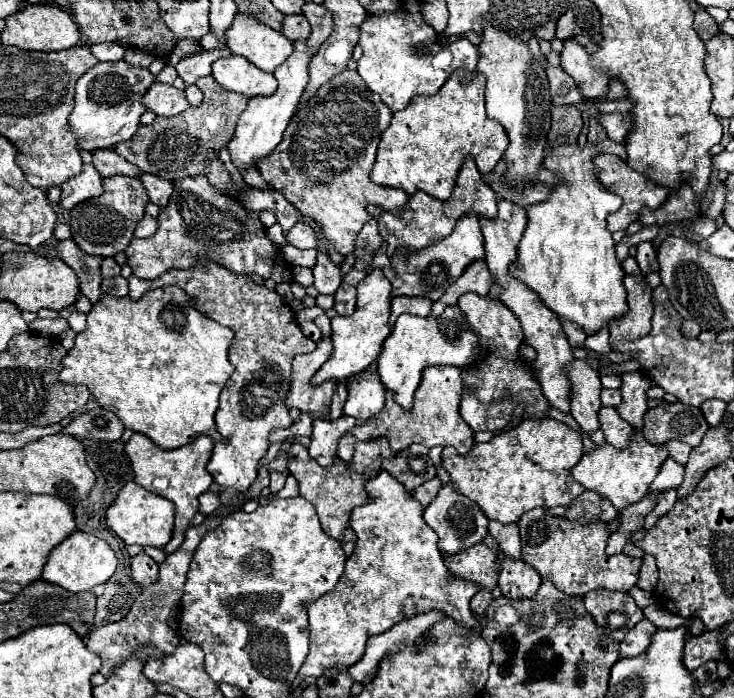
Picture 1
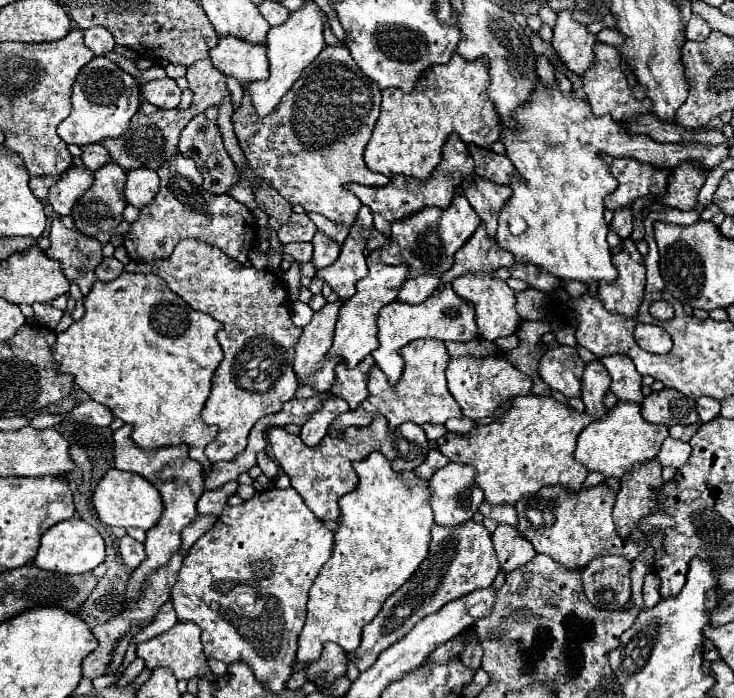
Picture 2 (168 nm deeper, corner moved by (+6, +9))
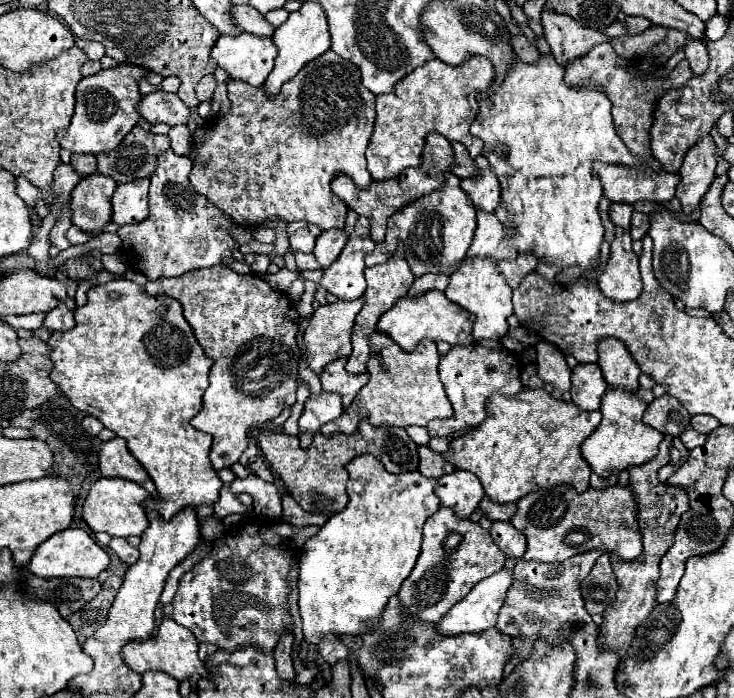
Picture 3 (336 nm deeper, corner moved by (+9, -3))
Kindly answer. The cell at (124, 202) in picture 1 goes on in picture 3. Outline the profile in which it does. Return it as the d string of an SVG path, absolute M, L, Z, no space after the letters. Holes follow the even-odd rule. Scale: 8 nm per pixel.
M103 174L81 178L71 192L73 224L87 234L99 234L111 222L111 196L117 182Z

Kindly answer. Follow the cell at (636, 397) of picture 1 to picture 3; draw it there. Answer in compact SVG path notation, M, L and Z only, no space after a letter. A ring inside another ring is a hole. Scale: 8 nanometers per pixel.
M605 338L599 342L599 368L609 384L609 388L621 388L635 392L639 388L639 366L627 352L625 344L615 338Z

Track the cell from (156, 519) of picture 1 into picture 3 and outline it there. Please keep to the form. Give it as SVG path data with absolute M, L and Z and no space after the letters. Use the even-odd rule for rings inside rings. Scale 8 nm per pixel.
M101 478L91 486L89 496L83 502L83 520L93 532L107 532L109 536L121 536L121 538L141 536L143 530L149 526L149 520L143 508L149 496L151 494L145 488L141 488L131 480Z

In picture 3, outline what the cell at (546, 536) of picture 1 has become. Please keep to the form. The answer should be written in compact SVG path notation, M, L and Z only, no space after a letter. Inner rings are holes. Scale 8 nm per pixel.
M559 484L549 490L533 492L517 502L517 512L511 524L527 538L525 560L537 562L563 562L575 554L601 550L617 554L619 560L637 560L643 552L641 534L635 516L635 500L629 488L609 486L605 490L585 490L579 494L569 484Z

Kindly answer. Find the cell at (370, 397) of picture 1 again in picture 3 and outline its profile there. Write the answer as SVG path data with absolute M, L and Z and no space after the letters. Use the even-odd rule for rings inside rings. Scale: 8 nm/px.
M339 358L333 364L327 366L327 372L321 374L321 384L325 392L331 394L339 394L343 398L343 408L347 410L347 406L353 402L355 394L367 384L369 376L367 374L347 374L345 370L345 362L347 358Z

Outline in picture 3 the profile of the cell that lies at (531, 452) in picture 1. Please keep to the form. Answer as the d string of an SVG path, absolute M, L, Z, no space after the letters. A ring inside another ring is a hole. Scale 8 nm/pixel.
M521 390L517 396L501 396L501 394L493 394L491 396L491 400L489 400L489 404L487 404L487 412L489 412L489 416L483 420L483 424L479 424L475 430L471 430L471 432L467 432L467 434L463 434L463 436L459 436L459 438L455 438L455 440L451 440L451 444L449 444L449 450L447 450L447 456L443 456L443 460L447 460L449 464L453 464L455 468L459 468L459 470L469 470L469 472L473 472L473 474L477 474L477 478L481 480L481 484L483 484L483 490L485 490L485 496L491 500L491 502L497 502L497 504L507 504L507 502L517 502L519 498L523 498L523 496L527 496L527 494L531 494L531 492L537 492L537 490L543 490L543 488L549 488L549 486L555 486L555 484L573 484L575 486L575 490L577 492L585 492L587 488L589 488L589 476L591 476L591 468L587 466L587 462L581 458L581 442L587 438L587 436L591 436L593 432L595 432L595 428L599 426L599 422L601 422L601 412L599 410L595 410L595 412L583 412L583 410L579 410L575 404L567 404L567 402L563 402L563 400L555 400L555 398L551 398L545 390Z

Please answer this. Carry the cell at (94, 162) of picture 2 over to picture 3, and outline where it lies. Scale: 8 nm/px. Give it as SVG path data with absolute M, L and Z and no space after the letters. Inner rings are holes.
M73 154L71 166L79 176L91 176L97 172L97 160L93 154Z

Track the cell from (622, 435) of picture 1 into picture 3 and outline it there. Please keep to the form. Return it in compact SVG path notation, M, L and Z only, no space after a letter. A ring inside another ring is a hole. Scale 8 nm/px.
M579 364L571 374L571 396L579 410L599 410L601 398L607 392L607 382L597 364Z

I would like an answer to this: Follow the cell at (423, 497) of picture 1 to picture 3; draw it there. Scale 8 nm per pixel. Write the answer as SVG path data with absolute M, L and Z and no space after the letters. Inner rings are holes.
M419 446L419 472L427 478L441 478L443 474L451 474L455 468L449 466L441 454L433 452L429 446Z

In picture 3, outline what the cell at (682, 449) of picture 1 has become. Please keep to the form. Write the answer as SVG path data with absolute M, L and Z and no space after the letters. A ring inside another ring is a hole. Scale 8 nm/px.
M689 428L687 432L683 432L683 434L679 436L679 440L681 440L681 444L683 444L687 450L693 450L693 448L697 448L697 446L703 446L705 440L707 440L707 436L701 434L701 432L697 432L697 430L693 430L693 428Z

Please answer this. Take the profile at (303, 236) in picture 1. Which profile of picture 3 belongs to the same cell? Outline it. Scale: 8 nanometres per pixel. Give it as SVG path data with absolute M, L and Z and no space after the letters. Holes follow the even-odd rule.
M307 228L291 234L291 250L293 252L313 252L313 246L315 246L315 236Z

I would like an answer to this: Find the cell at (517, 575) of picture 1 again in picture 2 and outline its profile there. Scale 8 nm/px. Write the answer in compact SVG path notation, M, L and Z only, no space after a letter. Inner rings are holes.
M498 524L496 532L492 534L492 542L504 572L522 566L536 556L532 544L526 542L526 538L522 538L518 528L510 524Z

